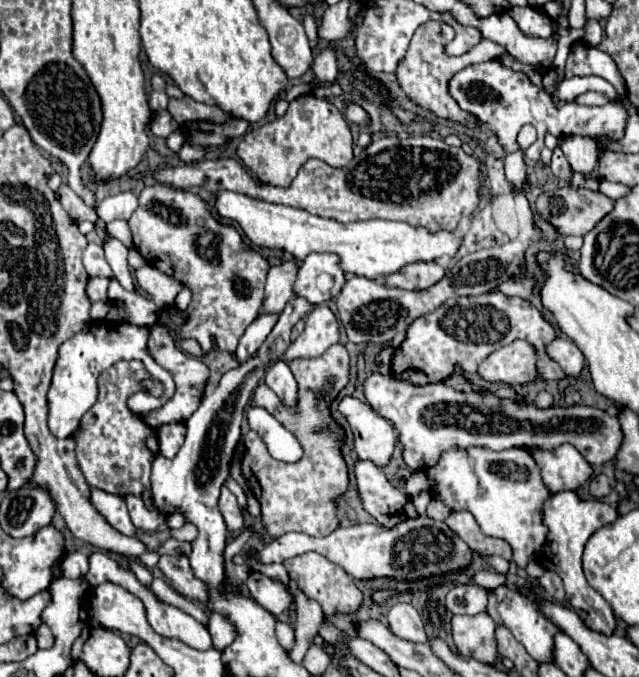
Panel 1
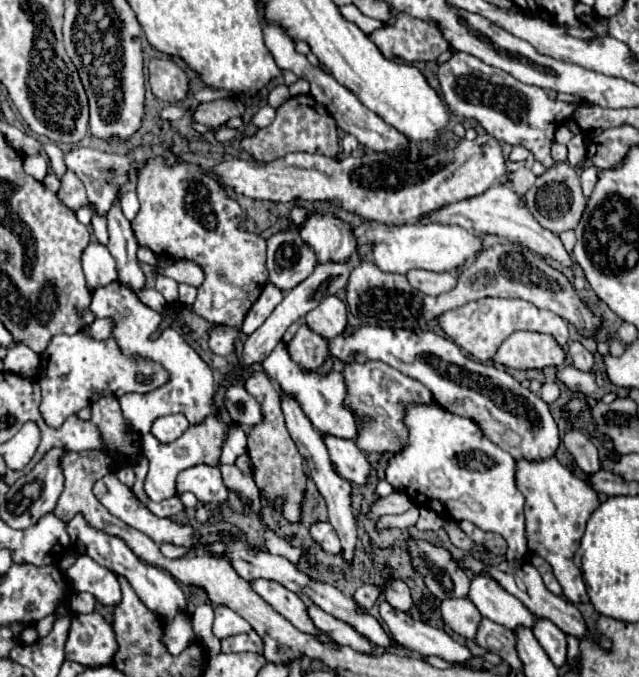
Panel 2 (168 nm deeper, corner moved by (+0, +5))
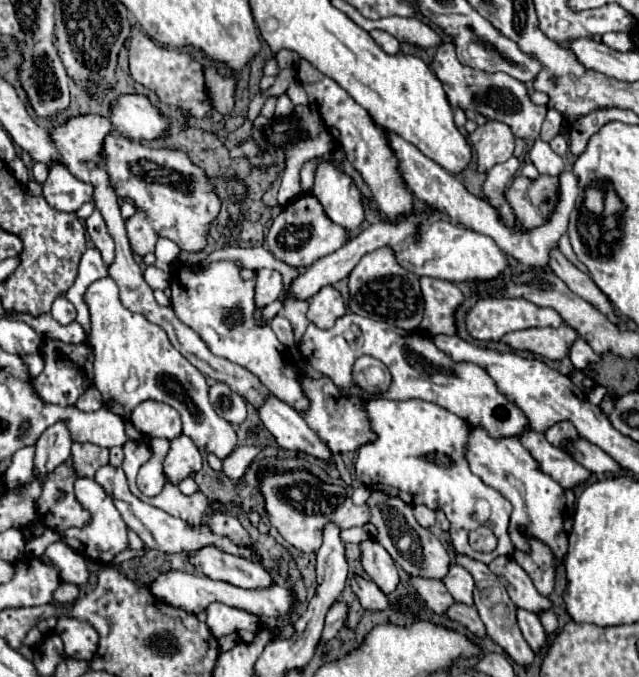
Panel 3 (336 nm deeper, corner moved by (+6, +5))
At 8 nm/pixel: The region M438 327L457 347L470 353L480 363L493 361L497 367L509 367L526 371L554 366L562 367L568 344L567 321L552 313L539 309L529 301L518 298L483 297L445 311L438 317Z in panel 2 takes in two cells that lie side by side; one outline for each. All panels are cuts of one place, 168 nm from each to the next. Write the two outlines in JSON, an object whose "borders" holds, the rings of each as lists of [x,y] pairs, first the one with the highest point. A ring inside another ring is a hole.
{"borders":[[[[483,297],[476,301],[462,305],[460,308],[445,311],[438,317],[438,327],[450,338],[457,347],[470,353],[472,358],[486,364],[494,358],[494,354],[502,342],[519,330],[545,333],[551,335],[562,348],[568,344],[569,325],[567,321],[552,313],[552,311],[539,309],[529,301],[518,298]]],[[[519,330],[511,333],[491,359],[497,367],[526,371],[554,366],[560,369],[566,348],[560,347],[551,335]]]]}

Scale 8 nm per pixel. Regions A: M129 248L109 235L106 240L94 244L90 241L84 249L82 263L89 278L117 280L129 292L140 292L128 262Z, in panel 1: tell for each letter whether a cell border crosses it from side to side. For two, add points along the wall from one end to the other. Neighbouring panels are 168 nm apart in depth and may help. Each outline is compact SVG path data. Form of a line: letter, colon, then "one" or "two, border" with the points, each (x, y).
A: two, border (101, 243), (103, 256), (115, 279)

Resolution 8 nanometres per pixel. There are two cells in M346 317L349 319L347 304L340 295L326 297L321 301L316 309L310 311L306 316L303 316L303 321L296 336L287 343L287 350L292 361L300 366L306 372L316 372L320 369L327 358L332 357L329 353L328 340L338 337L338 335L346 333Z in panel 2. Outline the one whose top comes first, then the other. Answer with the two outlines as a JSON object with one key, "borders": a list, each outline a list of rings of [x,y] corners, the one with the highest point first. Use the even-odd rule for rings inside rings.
{"borders":[[[[330,295],[321,301],[316,309],[303,316],[303,321],[313,333],[324,340],[331,340],[346,333],[346,317],[349,319],[344,299],[340,295]]],[[[302,321],[296,336],[287,343],[287,350],[292,361],[306,372],[316,372],[327,358],[329,353],[328,340],[313,333]]]]}

